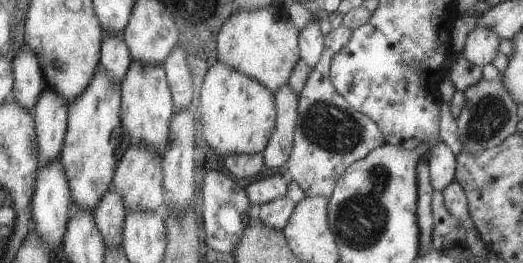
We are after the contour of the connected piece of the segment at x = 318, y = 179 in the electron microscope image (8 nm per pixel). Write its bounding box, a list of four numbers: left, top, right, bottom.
[285,24,385,198]

